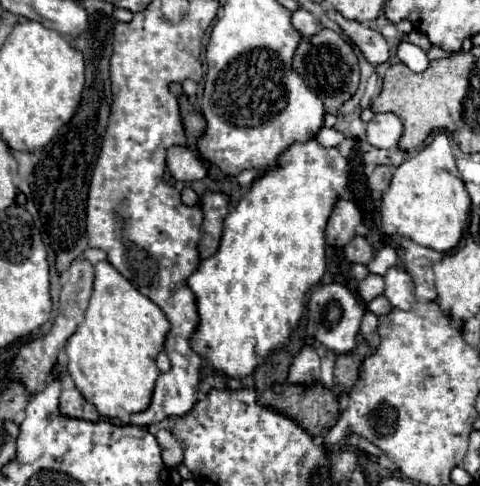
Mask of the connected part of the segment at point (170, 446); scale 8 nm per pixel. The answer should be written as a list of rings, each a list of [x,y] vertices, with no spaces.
[[[160,429],[156,433],[156,441],[162,449],[162,459],[170,469],[182,463],[182,447],[180,447],[178,439],[168,429]]]

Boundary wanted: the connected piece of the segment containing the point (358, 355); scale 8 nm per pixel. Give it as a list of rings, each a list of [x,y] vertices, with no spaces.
[[[360,341],[356,345],[354,351],[350,353],[344,353],[344,355],[338,355],[336,359],[336,369],[334,369],[334,381],[336,385],[348,393],[354,385],[356,385],[356,379],[358,379],[358,367],[362,365],[364,357],[370,353],[370,347],[366,341]]]

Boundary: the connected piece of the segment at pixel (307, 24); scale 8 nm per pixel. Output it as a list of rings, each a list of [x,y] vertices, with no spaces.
[[[298,9],[292,13],[292,25],[302,33],[302,35],[316,35],[320,31],[320,21],[308,13],[306,9]]]

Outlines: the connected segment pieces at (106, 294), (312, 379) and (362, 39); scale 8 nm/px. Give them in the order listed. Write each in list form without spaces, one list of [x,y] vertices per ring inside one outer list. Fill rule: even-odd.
[[[108,261],[96,263],[94,273],[94,293],[84,321],[66,341],[66,369],[76,389],[100,415],[120,417],[120,413],[140,413],[150,405],[152,389],[160,375],[156,357],[164,349],[170,323],[164,311],[134,289]]]
[[[306,345],[300,349],[300,353],[294,357],[290,365],[290,383],[318,383],[320,381],[320,355],[312,345]]]
[[[328,13],[328,15],[342,27],[342,31],[352,39],[352,43],[362,51],[362,55],[372,65],[380,65],[388,61],[390,53],[388,53],[386,39],[376,29],[370,29],[368,25],[362,25],[358,21],[344,19],[340,13]]]

